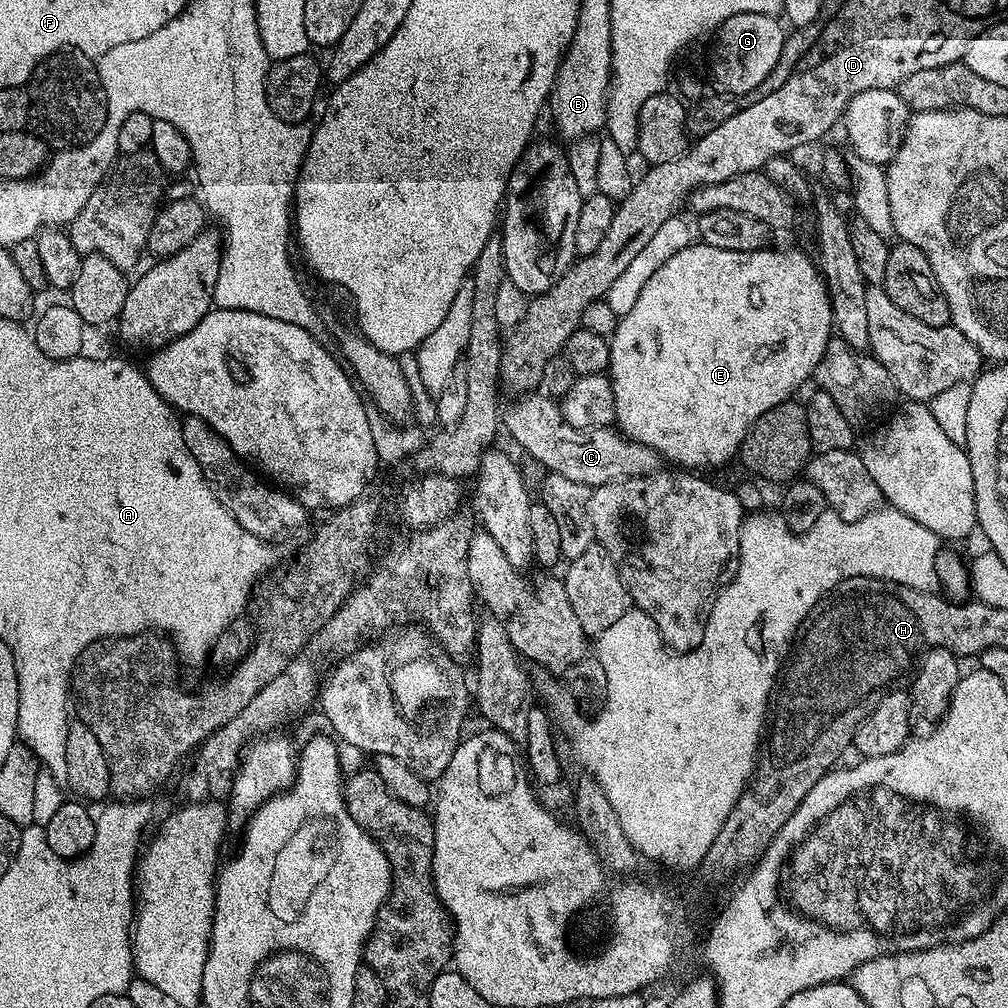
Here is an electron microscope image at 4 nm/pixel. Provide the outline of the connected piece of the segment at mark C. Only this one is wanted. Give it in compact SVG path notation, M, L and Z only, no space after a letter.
M524 394L502 412L502 428L516 439L520 448L525 448L544 470L562 474L582 482L588 488L597 488L610 482L629 480L639 476L649 476L662 468L662 457L658 450L642 446L642 442L630 440L615 427L579 428L570 426L560 413L559 403L545 394Z

